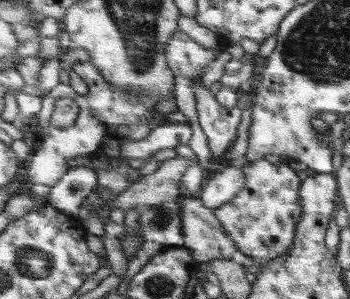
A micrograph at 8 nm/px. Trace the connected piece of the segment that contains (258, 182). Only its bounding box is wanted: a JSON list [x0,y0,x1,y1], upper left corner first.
[213,161,306,264]

